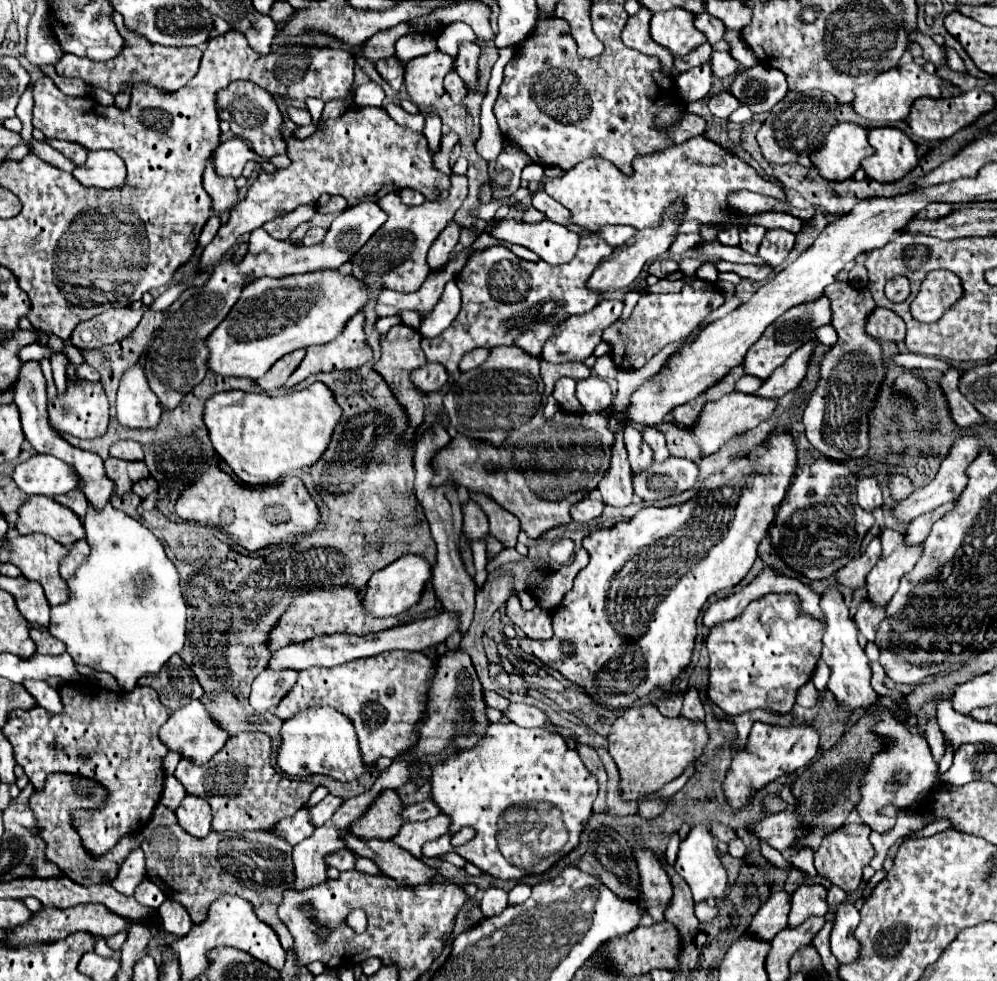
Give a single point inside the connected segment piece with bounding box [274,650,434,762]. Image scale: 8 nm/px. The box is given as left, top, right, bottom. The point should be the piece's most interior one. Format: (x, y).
(384, 695)

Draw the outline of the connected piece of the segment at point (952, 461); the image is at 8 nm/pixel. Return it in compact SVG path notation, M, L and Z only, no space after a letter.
M966 434L966 436L958 436L954 440L954 444L950 446L950 452L944 456L942 464L940 464L940 470L938 474L932 478L930 484L926 484L924 488L912 492L906 500L902 500L900 504L896 504L894 508L894 514L898 516L900 522L912 522L916 516L920 514L926 514L934 508L938 508L940 504L946 504L946 502L952 502L952 500L958 500L960 492L964 492L966 484L968 484L968 464L976 458L978 454L978 448L980 448L980 438L976 434Z

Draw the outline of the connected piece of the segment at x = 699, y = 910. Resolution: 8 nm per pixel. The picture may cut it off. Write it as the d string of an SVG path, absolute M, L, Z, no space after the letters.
M700 902L700 904L696 904L696 916L698 916L700 922L710 922L718 916L718 908L714 908L706 902Z

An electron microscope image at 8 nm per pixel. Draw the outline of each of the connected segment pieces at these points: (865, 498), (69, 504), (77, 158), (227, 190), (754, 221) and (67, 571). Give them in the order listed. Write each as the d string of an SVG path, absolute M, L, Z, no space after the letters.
M862 476L858 480L856 496L858 496L858 504L864 510L872 510L876 506L882 506L882 490L880 490L880 484L874 476Z
M80 488L68 492L68 494L60 494L60 496L54 496L56 502L64 504L66 508L70 508L72 512L76 512L80 518L84 518L86 514L86 508L88 508L88 502L84 500L84 492L80 492Z
M48 140L48 144L52 144L56 150L60 150L66 158L70 158L74 164L84 164L86 156L88 156L88 148L84 148L78 142L68 142L68 140Z
M208 162L204 170L204 190L212 198L212 212L216 216L226 214L238 204L238 188L232 178L220 178L214 166Z
M767 212L754 215L749 220L749 224L754 226L764 226L764 228L774 229L781 227L794 234L800 232L800 220L796 216L785 214L784 212Z
M86 540L76 542L76 544L72 546L70 554L68 554L68 556L62 560L62 564L60 564L60 574L62 574L62 578L68 580L70 576L74 576L74 570L88 558L88 554L90 554L88 542L86 542Z

